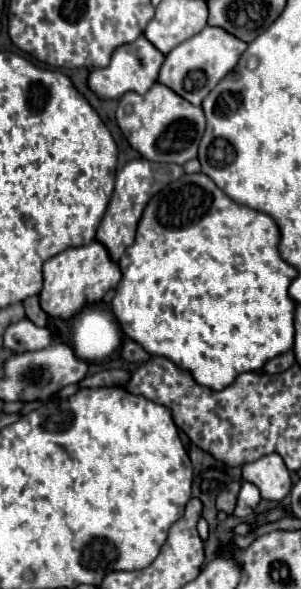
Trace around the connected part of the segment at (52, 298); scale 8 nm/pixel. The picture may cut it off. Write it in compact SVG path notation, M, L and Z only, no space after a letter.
M92 241L80 247L68 247L66 251L50 257L44 263L44 289L40 293L40 305L48 317L68 319L88 303L98 303L108 289L114 289L122 279L118 263L114 263L100 241Z

